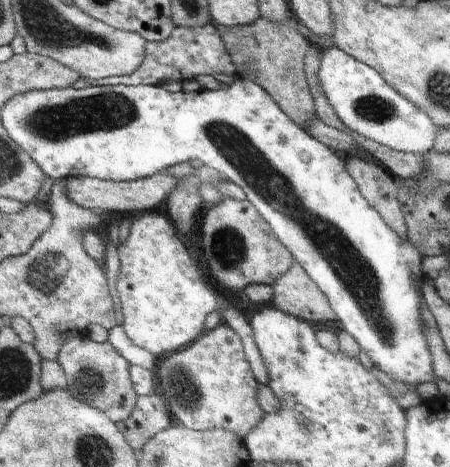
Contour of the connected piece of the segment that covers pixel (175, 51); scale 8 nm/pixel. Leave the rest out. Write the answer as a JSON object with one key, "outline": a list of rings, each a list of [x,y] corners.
{"outline":[[[208,24],[203,27],[185,28],[178,27],[171,31],[171,35],[165,41],[145,43],[147,50],[146,61],[139,65],[127,76],[112,76],[93,80],[92,78],[81,78],[73,88],[81,90],[92,86],[137,86],[148,84],[149,86],[158,85],[161,81],[175,79],[175,81],[187,81],[195,79],[199,75],[215,75],[221,73],[227,77],[236,75],[236,68],[221,40],[219,31],[212,25]]]}

